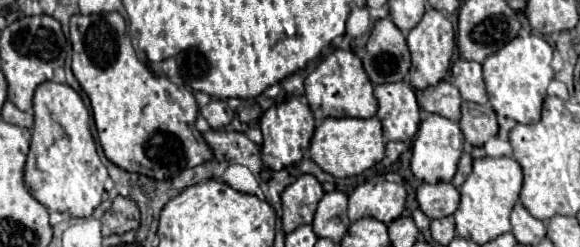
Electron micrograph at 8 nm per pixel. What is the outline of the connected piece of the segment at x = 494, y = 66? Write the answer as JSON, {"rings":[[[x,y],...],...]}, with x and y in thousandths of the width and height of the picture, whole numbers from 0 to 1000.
{"rings":[[[893,146],[876,170],[866,202],[841,227],[831,259],[838,372],[848,437],[859,470],[883,478],[897,502],[921,502],[931,478],[934,413],[941,397],[941,356],[955,316],[952,251],[952,186],[931,146]]]}

